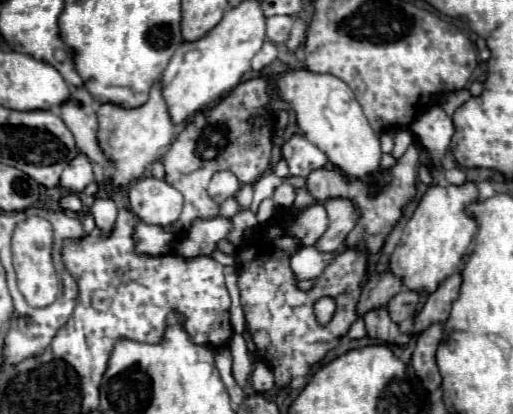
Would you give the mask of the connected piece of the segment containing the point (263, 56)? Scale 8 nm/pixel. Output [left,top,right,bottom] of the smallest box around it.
[251,42,277,74]

